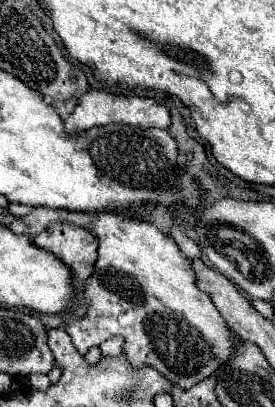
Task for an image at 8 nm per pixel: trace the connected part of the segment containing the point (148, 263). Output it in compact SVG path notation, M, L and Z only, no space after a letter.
M112 210L92 212L90 232L98 238L100 246L94 272L84 286L86 314L82 318L68 320L62 328L72 338L76 350L84 356L90 348L100 346L102 342L114 336L122 336L122 352L126 352L126 360L130 360L130 364L150 364L182 390L188 390L210 374L214 374L220 364L230 358L234 350L234 336L216 306L212 304L210 296L196 288L190 260L182 256L176 242L164 232L160 232L152 222L124 216Z

